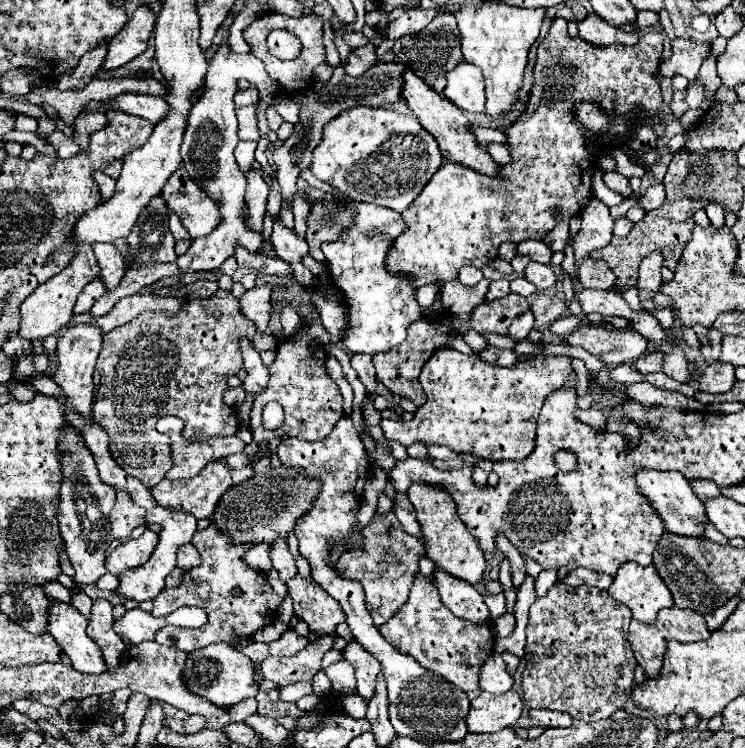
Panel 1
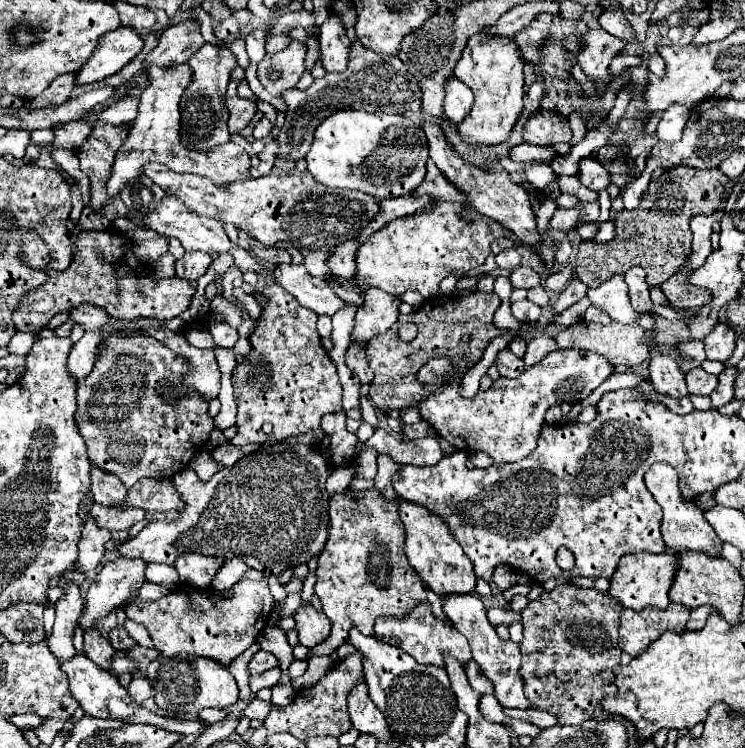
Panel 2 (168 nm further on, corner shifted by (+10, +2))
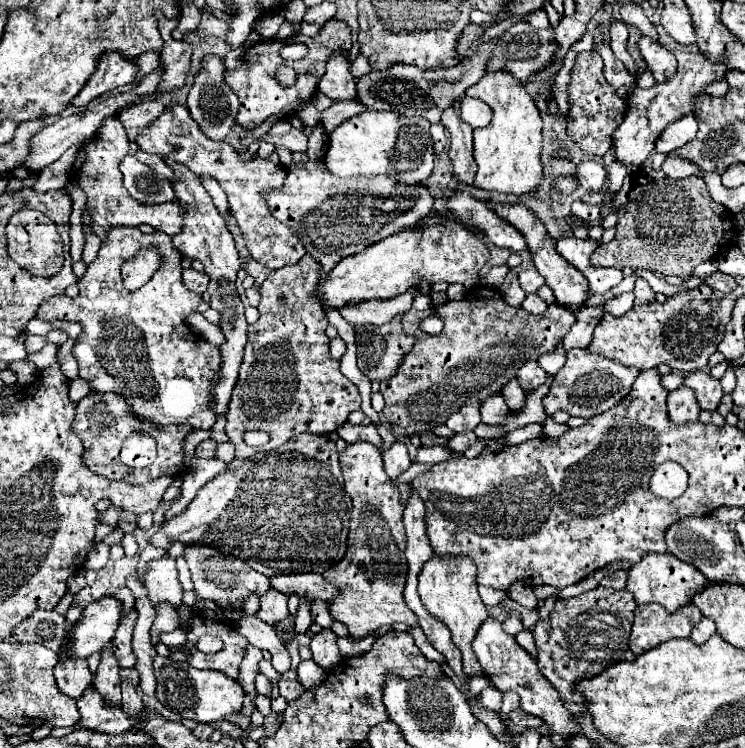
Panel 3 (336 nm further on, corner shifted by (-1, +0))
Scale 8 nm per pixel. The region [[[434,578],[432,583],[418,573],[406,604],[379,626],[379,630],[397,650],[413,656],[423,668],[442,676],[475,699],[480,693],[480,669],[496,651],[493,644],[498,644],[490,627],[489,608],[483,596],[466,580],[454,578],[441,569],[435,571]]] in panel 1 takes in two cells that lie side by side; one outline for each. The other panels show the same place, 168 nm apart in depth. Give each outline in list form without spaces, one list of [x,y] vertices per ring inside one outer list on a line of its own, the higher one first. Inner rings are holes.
[[[441,569],[435,571],[434,578],[434,586],[439,591],[443,604],[453,612],[454,616],[473,624],[492,622],[489,608],[483,602],[483,596],[472,584],[454,578]]]
[[[418,573],[412,584],[406,604],[394,617],[379,626],[379,630],[391,645],[404,654],[413,656],[423,668],[451,682],[466,692],[471,699],[480,693],[480,669],[498,644],[490,624],[473,624],[453,615],[443,604],[439,591],[427,577]]]

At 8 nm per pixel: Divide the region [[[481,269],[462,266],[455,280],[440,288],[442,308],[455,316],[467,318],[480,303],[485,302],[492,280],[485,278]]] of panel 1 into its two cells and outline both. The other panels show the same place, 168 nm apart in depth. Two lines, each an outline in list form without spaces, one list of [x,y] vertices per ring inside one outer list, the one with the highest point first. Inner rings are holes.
[[[466,265],[462,266],[459,270],[457,280],[465,286],[475,286],[484,278],[481,269],[475,268],[474,266]]]
[[[482,278],[475,286],[465,286],[459,280],[451,280],[440,288],[442,308],[455,316],[467,318],[480,303],[485,302],[492,280]]]

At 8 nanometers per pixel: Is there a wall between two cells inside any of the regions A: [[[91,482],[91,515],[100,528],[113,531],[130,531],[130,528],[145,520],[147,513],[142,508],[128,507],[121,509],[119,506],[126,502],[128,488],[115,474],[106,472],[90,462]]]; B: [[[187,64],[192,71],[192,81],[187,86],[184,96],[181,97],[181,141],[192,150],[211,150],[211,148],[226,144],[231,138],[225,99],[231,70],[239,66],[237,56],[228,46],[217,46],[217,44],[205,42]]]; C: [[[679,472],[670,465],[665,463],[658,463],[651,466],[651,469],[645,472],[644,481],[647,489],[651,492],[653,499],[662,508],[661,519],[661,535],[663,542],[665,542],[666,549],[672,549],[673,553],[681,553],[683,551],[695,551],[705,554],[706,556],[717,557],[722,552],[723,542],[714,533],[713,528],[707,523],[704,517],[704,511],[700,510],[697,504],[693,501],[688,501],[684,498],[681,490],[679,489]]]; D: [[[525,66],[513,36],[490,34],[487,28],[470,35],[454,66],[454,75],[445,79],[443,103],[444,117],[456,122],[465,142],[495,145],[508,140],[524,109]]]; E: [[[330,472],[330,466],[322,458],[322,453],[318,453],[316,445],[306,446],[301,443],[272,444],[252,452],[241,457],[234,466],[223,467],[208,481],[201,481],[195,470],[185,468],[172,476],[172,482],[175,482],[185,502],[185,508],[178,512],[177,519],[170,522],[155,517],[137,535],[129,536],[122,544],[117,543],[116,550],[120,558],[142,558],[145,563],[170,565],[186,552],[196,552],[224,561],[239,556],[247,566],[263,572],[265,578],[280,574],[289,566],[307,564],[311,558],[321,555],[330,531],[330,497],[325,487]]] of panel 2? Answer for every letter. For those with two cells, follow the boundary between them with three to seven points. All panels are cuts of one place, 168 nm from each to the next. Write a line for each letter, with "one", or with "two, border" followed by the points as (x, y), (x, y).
A: two, border (91, 502), (97, 501), (107, 505), (118, 506)
B: one
C: one
D: two, border (454, 75), (472, 91), (473, 95), (473, 103), (469, 112), (457, 124)
E: one

